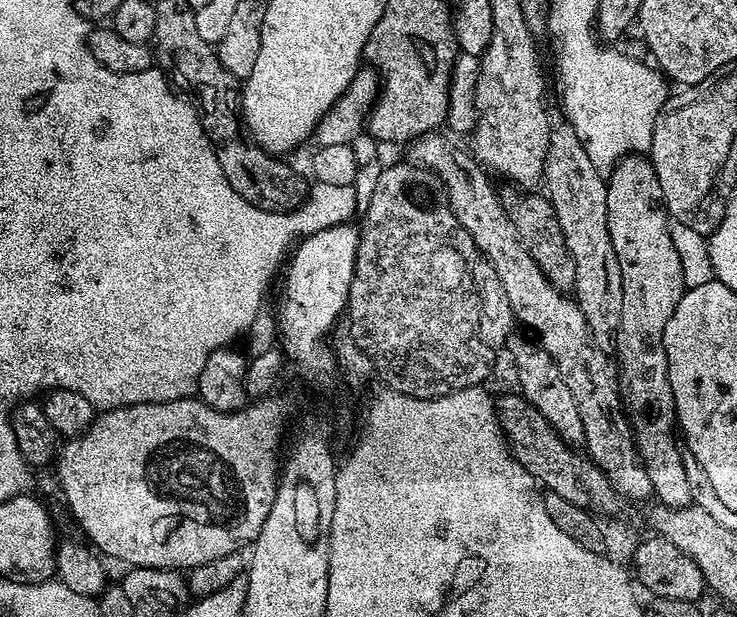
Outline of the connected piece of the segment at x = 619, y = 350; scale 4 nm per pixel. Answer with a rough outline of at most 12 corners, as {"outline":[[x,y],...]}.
{"outline":[[651,159],[606,176],[614,360],[652,491],[692,503],[664,331],[686,291]]}

